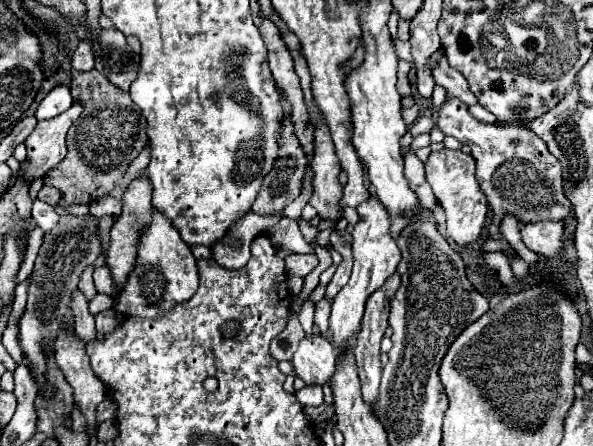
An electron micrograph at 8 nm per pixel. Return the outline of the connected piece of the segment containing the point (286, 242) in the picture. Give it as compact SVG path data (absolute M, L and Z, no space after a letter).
M282 218L272 230L270 230L272 242L276 244L276 248L286 248L286 250L296 250L300 254L314 254L314 248L308 244L298 228L296 220L288 220Z

